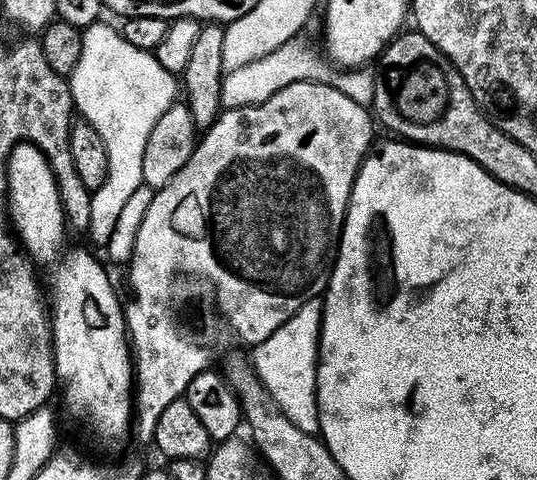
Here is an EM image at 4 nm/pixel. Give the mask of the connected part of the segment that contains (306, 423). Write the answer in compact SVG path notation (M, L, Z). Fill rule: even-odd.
M311 298L278 327L266 340L255 343L250 365L260 377L260 383L294 425L302 432L316 434L320 429L320 413L316 407L316 356L320 352L320 321L324 303Z

